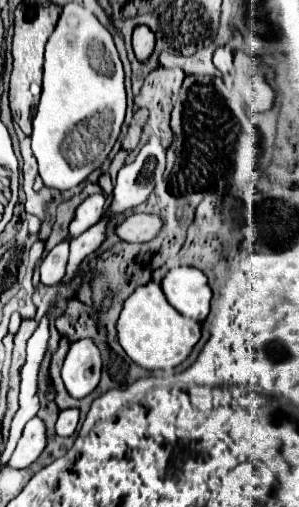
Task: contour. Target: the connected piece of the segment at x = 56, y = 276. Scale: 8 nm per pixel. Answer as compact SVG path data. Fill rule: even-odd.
M68 240L54 246L48 252L48 256L42 260L42 264L40 264L42 284L46 284L46 286L58 284L58 280L62 280L62 274L66 272L66 264L68 264Z

